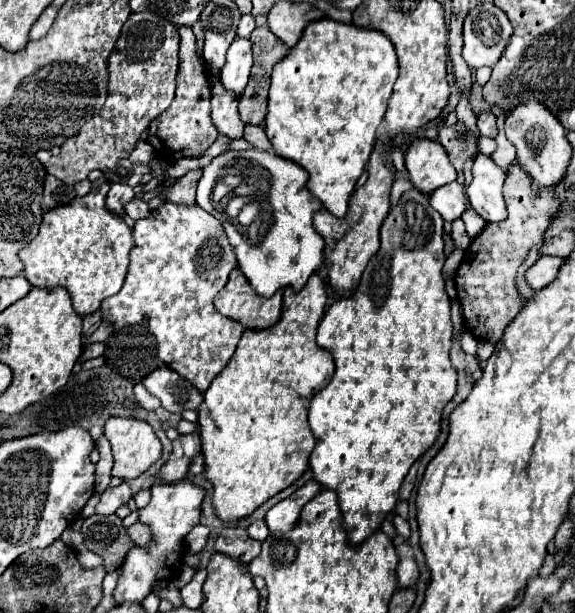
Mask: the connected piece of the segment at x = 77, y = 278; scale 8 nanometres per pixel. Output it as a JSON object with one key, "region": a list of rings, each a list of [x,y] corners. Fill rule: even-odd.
{"region":[[[106,181],[104,185],[90,191],[88,195],[74,199],[70,205],[46,211],[40,225],[40,233],[20,251],[20,259],[24,263],[24,277],[30,281],[30,285],[32,287],[64,287],[72,297],[74,311],[82,317],[98,311],[100,303],[106,297],[116,295],[122,289],[124,277],[128,273],[132,231],[128,229],[122,217],[116,217],[106,209],[104,201],[106,201],[108,189],[110,189],[110,183]]]}

